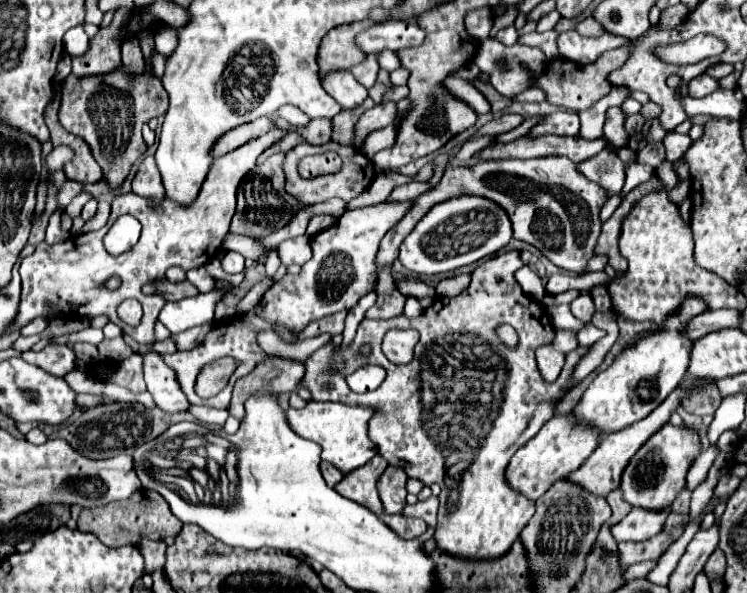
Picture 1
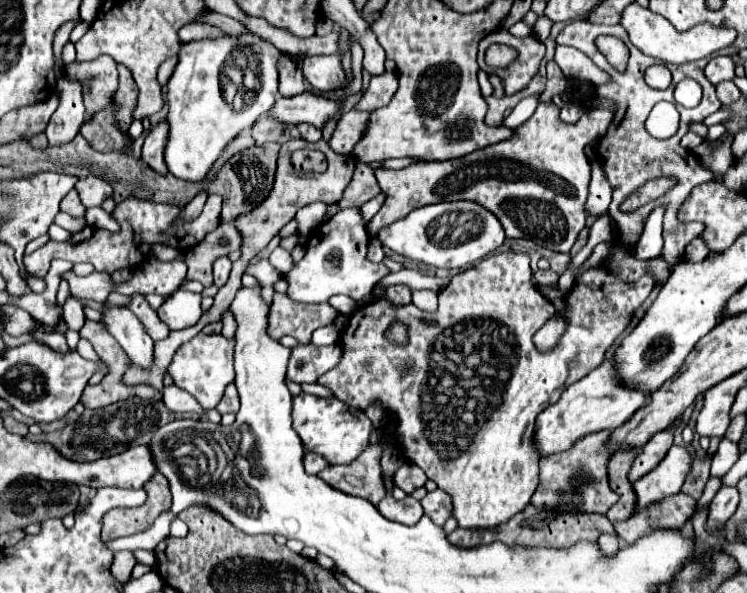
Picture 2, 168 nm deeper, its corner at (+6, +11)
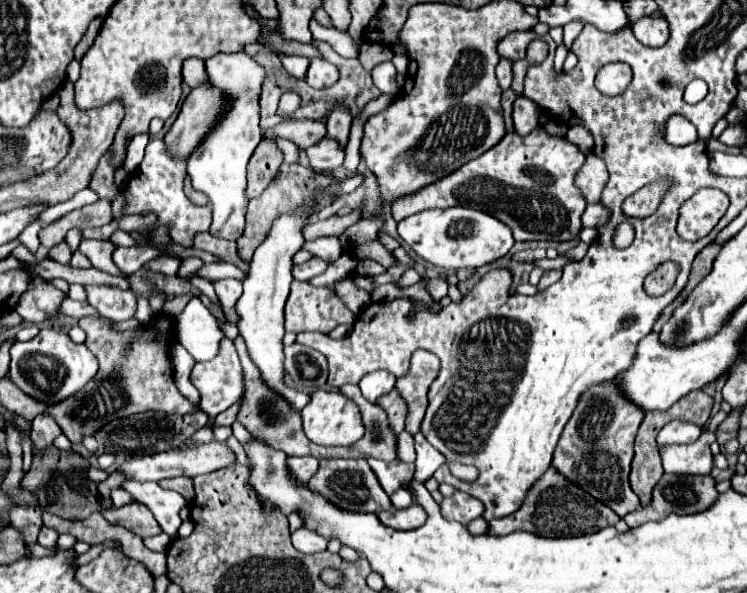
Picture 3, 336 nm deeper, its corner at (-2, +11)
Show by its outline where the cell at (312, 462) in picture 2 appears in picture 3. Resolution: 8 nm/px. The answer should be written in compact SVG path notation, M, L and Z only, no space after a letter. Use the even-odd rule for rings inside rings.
M292 456L292 458L288 458L288 470L296 482L306 484L310 480L310 476L318 470L318 460L312 456L302 456L302 458Z

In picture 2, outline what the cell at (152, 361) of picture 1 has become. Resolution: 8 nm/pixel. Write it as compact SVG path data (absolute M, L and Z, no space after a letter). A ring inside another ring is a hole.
M104 308L104 322L108 332L116 338L132 364L148 370L154 364L154 340L146 334L142 322L126 308Z

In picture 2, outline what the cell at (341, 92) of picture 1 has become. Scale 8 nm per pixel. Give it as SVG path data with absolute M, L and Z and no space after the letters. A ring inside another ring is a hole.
M338 54L308 56L304 58L302 70L304 70L304 80L318 90L336 90L348 84Z

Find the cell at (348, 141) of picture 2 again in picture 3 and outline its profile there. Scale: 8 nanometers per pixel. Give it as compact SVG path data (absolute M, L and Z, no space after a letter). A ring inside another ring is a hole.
M330 138L320 140L320 144L314 144L304 152L310 160L310 168L316 172L328 172L328 170L340 168L344 162L344 152L338 150L338 144Z

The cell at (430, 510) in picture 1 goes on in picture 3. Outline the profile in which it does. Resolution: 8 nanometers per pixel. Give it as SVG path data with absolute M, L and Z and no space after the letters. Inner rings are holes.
M456 492L454 496L442 500L440 510L442 510L444 520L456 520L456 522L468 524L474 518L482 516L484 506L480 504L480 500L464 494L464 492Z

